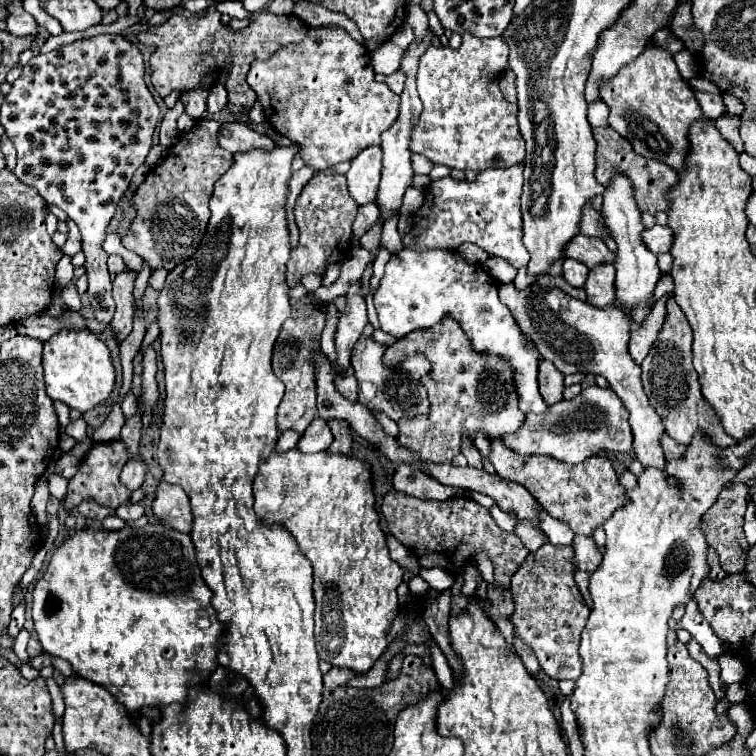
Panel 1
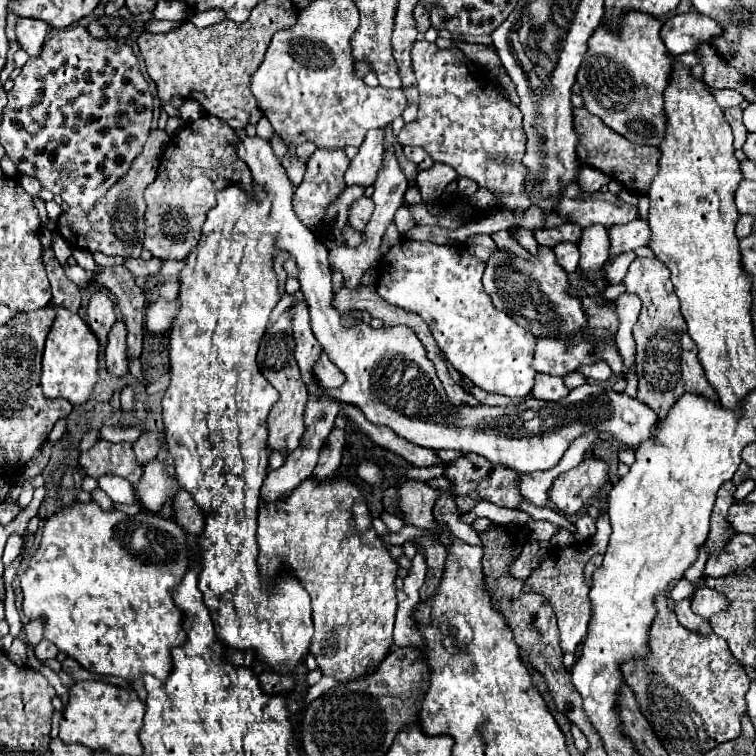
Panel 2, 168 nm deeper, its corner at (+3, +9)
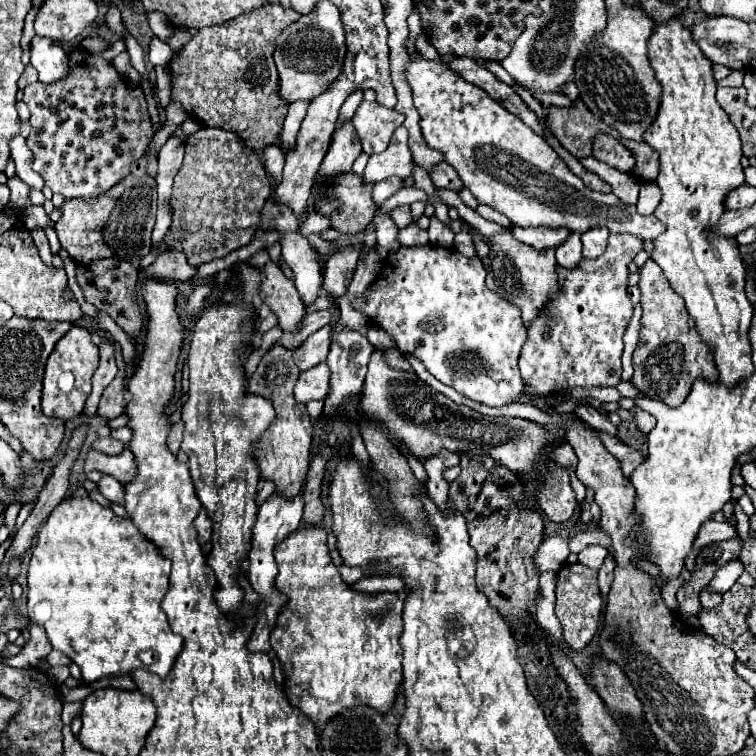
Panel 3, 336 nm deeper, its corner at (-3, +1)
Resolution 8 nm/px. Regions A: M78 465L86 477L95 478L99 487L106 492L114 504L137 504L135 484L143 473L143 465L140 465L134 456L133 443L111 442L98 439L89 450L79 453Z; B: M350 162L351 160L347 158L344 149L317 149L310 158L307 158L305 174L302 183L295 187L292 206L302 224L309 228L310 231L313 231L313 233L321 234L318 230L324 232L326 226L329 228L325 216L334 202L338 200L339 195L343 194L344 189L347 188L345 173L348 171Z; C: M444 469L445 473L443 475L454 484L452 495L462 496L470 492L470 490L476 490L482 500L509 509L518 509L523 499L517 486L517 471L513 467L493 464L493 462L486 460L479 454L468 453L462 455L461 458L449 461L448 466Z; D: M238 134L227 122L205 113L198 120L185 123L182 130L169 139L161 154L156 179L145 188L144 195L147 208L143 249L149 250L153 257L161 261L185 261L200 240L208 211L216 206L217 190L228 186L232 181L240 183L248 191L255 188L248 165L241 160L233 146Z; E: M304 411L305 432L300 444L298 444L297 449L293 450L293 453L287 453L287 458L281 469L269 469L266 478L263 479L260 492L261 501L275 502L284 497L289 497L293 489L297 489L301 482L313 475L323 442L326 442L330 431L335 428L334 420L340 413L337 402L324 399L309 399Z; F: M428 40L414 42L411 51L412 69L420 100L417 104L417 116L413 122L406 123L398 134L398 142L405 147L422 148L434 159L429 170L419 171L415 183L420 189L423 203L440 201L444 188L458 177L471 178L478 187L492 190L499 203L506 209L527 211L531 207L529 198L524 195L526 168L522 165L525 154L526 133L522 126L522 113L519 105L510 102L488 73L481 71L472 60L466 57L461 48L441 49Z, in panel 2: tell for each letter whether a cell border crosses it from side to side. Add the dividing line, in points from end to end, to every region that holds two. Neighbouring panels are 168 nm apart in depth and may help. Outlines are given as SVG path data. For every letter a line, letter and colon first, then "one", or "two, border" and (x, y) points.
A: two, border (96, 480), (101, 475), (110, 474), (121, 476), (134, 485)
B: one
C: one
D: one
E: one
F: two, border (435, 162), (442, 161), (447, 163), (459, 176)

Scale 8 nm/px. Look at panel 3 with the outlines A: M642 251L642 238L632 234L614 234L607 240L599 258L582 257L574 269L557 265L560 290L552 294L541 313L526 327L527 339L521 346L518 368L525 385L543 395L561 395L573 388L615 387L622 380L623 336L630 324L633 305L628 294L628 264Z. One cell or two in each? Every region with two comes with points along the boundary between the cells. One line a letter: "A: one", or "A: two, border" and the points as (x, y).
A: one

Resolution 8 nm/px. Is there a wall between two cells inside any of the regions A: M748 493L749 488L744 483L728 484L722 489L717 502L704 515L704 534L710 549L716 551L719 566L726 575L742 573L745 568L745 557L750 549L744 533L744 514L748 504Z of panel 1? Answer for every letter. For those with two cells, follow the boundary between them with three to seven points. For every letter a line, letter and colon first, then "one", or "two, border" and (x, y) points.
A: one

